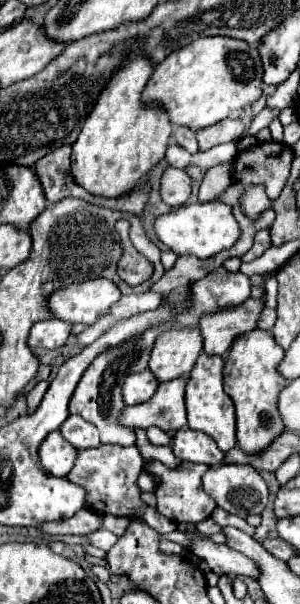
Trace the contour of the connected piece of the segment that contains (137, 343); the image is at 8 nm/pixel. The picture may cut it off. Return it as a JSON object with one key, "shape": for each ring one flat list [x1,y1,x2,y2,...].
{"shape":[[150,330,150,334,142,334,142,338,132,338,130,342,124,342,122,346,110,348,110,350,106,350,106,354,100,354,88,366,88,370,84,372,84,376,80,378,80,382,74,390,74,396,68,404,68,412,78,414,84,420,96,424,100,430,100,438,104,438,106,444,120,444,120,446,134,444,134,432,120,424,120,414,124,408,122,384,124,384,126,376,140,372,148,366,152,344,160,332,162,330]]}

